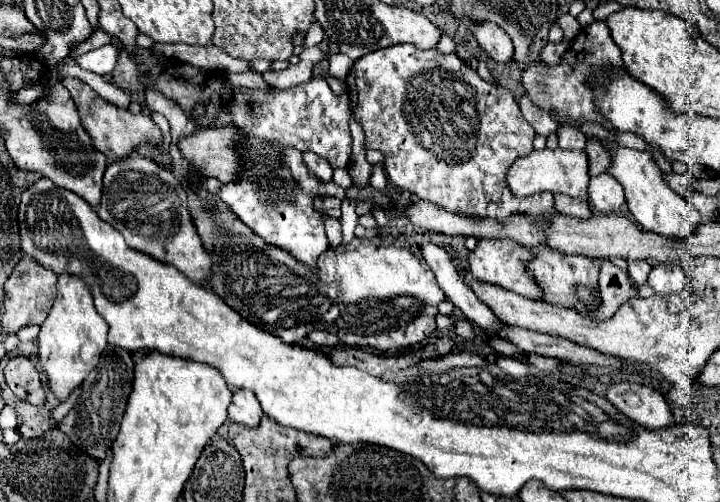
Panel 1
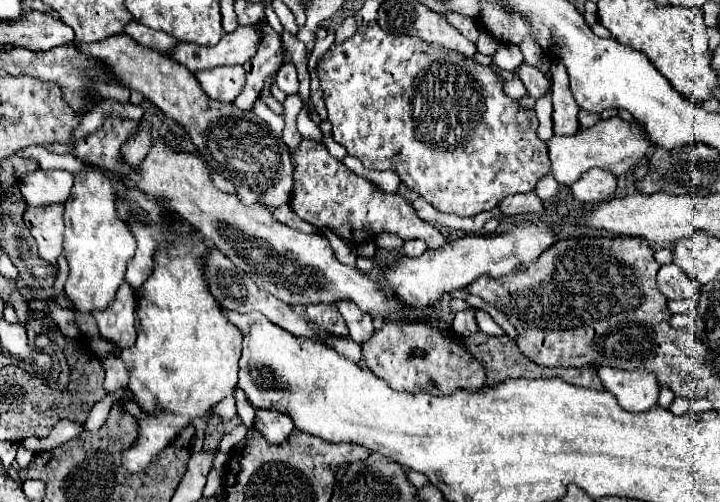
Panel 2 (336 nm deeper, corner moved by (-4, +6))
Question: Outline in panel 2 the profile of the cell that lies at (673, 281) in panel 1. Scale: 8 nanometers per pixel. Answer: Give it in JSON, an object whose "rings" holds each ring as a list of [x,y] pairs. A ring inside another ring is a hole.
{"rings":[[[674,262],[660,266],[658,270],[658,288],[670,300],[692,298],[698,292],[698,284]]]}

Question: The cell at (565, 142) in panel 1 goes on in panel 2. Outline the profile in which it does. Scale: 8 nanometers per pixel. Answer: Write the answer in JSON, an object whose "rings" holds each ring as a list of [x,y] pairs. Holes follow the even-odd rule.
{"rings":[[[550,60],[552,72],[552,102],[554,102],[554,134],[556,136],[572,136],[578,132],[578,104],[574,102],[568,86],[566,66],[562,62]]]}

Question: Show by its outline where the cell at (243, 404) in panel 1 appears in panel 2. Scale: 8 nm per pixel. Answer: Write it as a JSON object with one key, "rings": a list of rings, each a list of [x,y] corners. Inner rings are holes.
{"rings":[[[256,410],[254,430],[260,430],[270,444],[282,444],[294,430],[294,422],[276,410]]]}

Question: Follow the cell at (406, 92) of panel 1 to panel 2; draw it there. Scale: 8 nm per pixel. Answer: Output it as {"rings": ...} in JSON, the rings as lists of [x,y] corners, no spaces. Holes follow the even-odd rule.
{"rings":[[[376,22],[370,26],[362,26],[356,30],[354,38],[348,38],[342,44],[332,44],[330,50],[318,60],[318,76],[320,76],[320,88],[324,92],[326,108],[328,108],[328,120],[332,124],[332,138],[342,144],[350,156],[356,156],[366,168],[370,170],[394,170],[404,186],[408,186],[412,192],[420,194],[426,202],[430,202],[440,212],[450,212],[458,216],[476,216],[482,210],[496,208],[506,196],[520,194],[520,192],[532,192],[534,184],[550,174],[550,160],[548,160],[548,146],[536,136],[538,118],[534,110],[526,110],[520,106],[516,98],[510,98],[504,94],[504,78],[492,70],[492,66],[482,66],[474,62],[472,58],[466,58],[454,50],[446,50],[442,46],[434,46],[428,42],[422,42],[416,36],[392,36],[380,30]]]}

